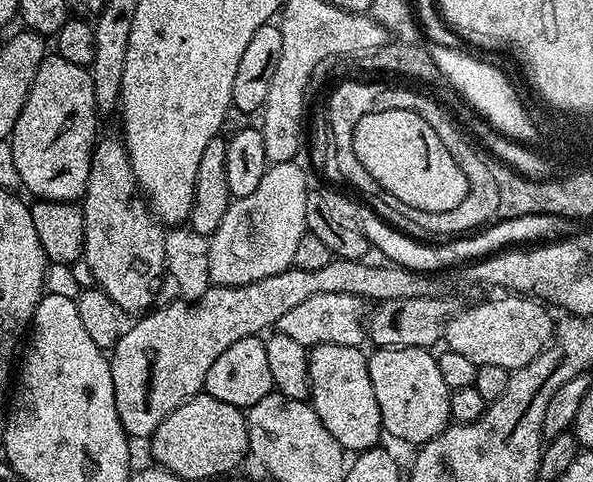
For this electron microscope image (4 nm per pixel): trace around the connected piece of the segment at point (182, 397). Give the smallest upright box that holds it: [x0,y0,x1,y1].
[110,259,442,438]

